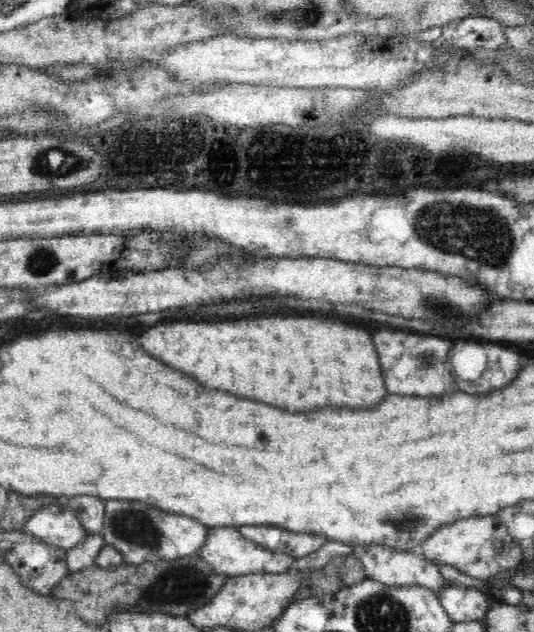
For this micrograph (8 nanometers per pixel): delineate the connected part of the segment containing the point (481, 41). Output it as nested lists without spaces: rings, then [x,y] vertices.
[[[488,16],[460,18],[443,25],[441,38],[458,49],[507,49],[503,25]]]

